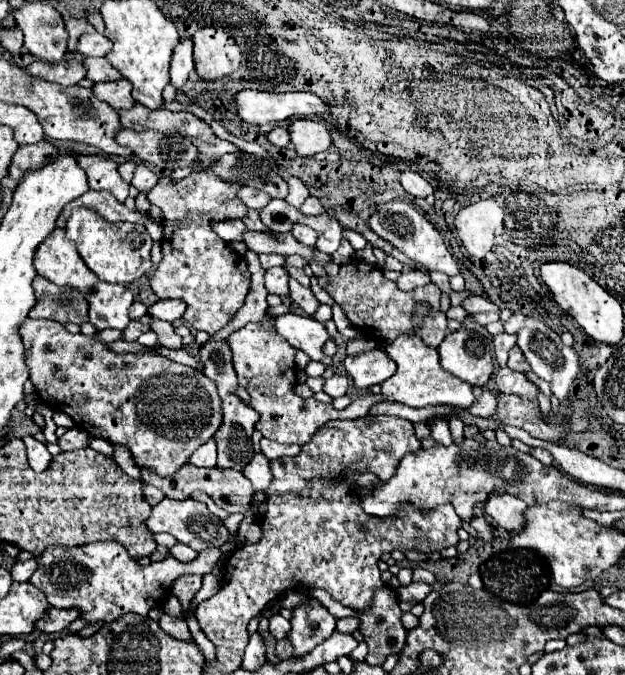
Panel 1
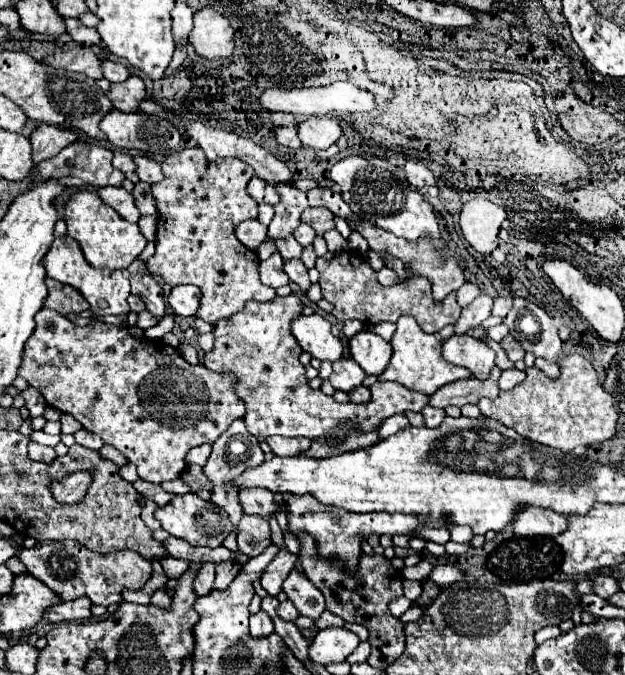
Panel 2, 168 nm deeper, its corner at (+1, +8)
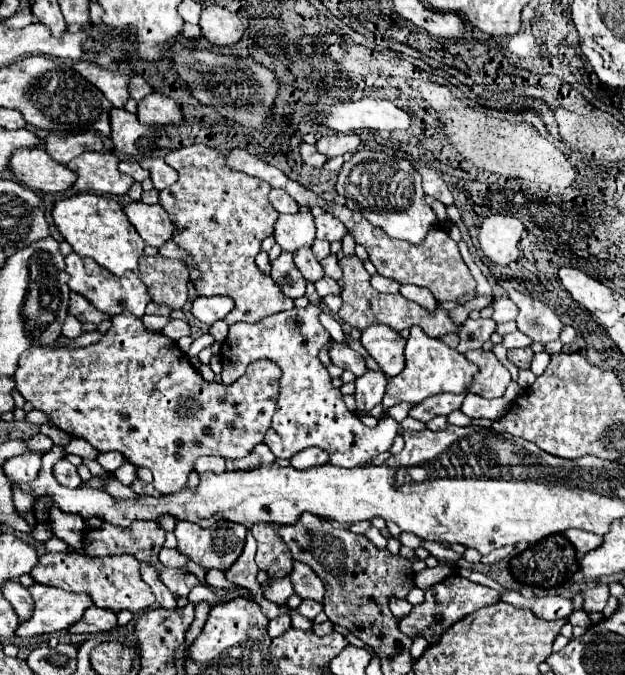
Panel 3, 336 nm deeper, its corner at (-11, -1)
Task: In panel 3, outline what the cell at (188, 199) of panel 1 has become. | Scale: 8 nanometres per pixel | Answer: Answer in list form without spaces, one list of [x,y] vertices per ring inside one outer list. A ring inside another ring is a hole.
[[[188,145],[174,149],[164,157],[164,161],[178,171],[178,181],[160,191],[160,205],[180,227],[180,233],[176,233],[174,243],[188,251],[202,271],[202,281],[196,283],[196,291],[200,295],[228,295],[234,299],[234,309],[224,317],[228,325],[234,325],[238,321],[258,323],[264,317],[292,309],[294,301],[288,299],[270,277],[264,277],[254,263],[262,239],[274,233],[274,221],[278,217],[276,209],[268,201],[268,193],[272,187],[264,185],[264,181],[256,181],[256,177],[248,177],[240,171],[230,169],[226,165],[226,157],[206,145]]]

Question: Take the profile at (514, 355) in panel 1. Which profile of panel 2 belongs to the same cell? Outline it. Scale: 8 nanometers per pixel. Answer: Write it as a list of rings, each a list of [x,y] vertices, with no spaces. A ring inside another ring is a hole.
[[[508,334],[508,336],[506,336],[506,338],[504,338],[500,344],[502,344],[502,348],[506,350],[506,354],[508,354],[508,358],[510,358],[512,362],[522,360],[522,358],[524,358],[524,354],[526,354],[526,352],[522,350],[520,342],[518,342],[518,340],[516,340],[512,334]]]

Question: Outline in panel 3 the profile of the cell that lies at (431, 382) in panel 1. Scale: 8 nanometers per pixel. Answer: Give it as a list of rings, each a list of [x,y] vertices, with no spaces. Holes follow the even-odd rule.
[[[410,327],[410,337],[406,341],[406,349],[404,349],[404,357],[406,357],[406,367],[400,375],[388,379],[388,385],[386,385],[386,395],[384,395],[384,413],[382,417],[386,415],[386,411],[396,405],[396,403],[402,403],[402,401],[412,401],[412,403],[420,403],[422,399],[426,397],[432,397],[432,395],[440,395],[440,393],[464,393],[468,389],[468,385],[472,383],[472,377],[478,373],[476,365],[472,365],[462,353],[458,353],[456,349],[448,347],[444,341],[440,339],[432,339],[428,337],[420,327]]]

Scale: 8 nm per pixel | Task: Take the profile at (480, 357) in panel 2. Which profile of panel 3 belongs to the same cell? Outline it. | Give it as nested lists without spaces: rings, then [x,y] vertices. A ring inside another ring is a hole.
[[[474,349],[466,353],[466,359],[472,361],[474,365],[478,365],[478,373],[472,381],[472,385],[468,387],[470,393],[476,393],[480,397],[486,399],[494,399],[494,397],[502,397],[510,379],[510,371],[496,359],[496,355],[492,351],[484,351],[484,349]]]

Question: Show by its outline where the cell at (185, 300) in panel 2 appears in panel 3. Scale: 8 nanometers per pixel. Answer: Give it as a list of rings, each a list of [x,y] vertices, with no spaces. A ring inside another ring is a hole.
[[[198,297],[192,305],[192,315],[206,325],[224,319],[232,311],[234,301],[230,297]]]

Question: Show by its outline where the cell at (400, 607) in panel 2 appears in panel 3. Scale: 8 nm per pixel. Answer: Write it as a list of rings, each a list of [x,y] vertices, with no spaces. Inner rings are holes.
[[[392,597],[392,599],[390,599],[390,609],[392,609],[392,613],[400,619],[400,617],[404,617],[404,613],[410,613],[412,605],[410,605],[406,599],[396,599],[396,597]]]

